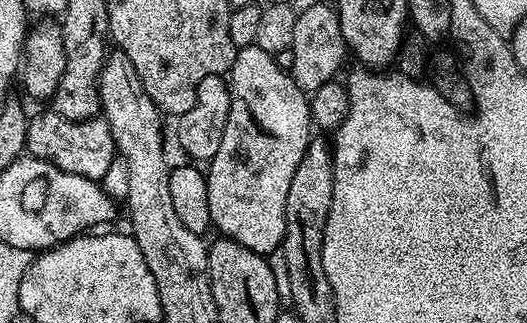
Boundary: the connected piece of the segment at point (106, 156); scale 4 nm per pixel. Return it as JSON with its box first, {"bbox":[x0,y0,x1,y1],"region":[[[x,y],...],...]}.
{"bbox":[27,112,117,180],"region":[[[55,112],[40,114],[28,123],[27,153],[34,158],[53,162],[60,170],[83,178],[103,180],[117,153],[116,142],[103,117],[87,118],[84,122],[66,120]]]}

